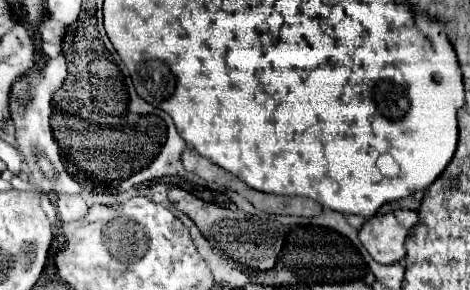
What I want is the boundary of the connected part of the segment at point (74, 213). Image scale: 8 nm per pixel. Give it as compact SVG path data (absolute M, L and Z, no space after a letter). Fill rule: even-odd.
M62 194L62 196L58 198L58 204L56 204L56 206L58 206L56 210L58 210L58 216L60 216L62 222L80 220L80 218L86 214L86 210L88 210L84 198L78 196L78 194L74 194L74 196Z

